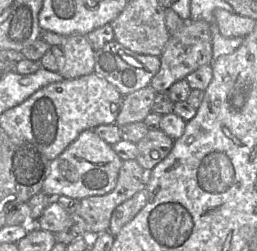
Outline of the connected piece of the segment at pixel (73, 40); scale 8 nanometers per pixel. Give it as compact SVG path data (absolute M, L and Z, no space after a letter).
M71 35L61 46L63 60L58 71L64 79L75 79L94 72L95 50L84 35Z

